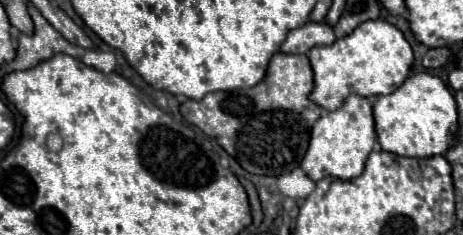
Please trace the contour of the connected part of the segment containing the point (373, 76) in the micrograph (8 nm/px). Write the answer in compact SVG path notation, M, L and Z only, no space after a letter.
M368 20L362 22L352 34L330 46L314 46L308 52L308 60L314 70L312 102L324 110L336 110L350 94L360 94L366 98L392 94L408 78L414 54L412 46L396 26L386 20Z

